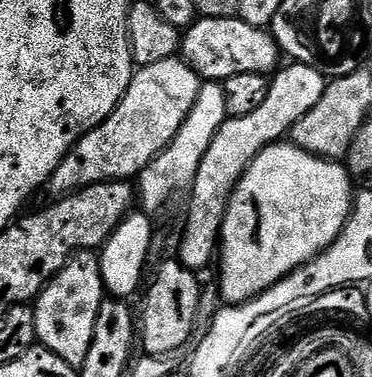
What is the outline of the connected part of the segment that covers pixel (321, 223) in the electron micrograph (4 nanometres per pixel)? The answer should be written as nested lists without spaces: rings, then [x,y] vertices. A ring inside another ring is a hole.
[[[288,140],[267,146],[248,165],[228,201],[218,247],[219,297],[228,304],[248,302],[278,284],[278,280],[282,280],[302,264],[318,257],[330,244],[334,244],[334,240],[342,232],[352,214],[353,201],[354,183],[347,165],[330,158],[319,158],[316,154],[306,152],[301,146],[292,145]]]

